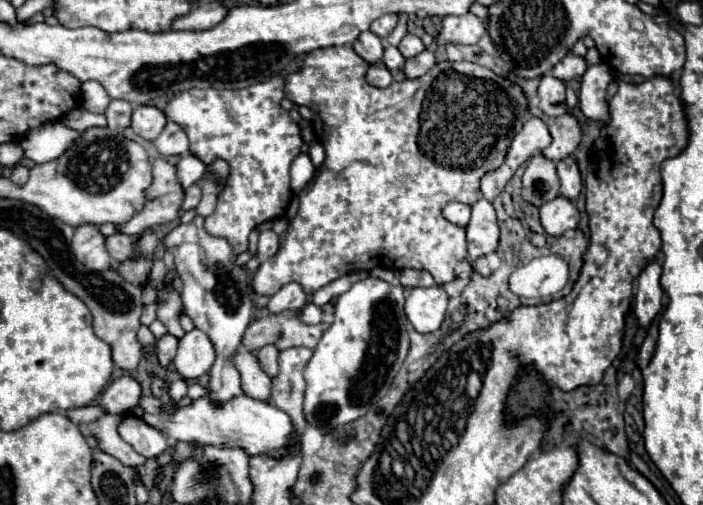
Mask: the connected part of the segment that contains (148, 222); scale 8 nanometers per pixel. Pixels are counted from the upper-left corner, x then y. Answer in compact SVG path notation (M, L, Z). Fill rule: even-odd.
M157 158L153 162L153 184L147 190L147 204L143 212L119 226L119 230L127 236L135 236L151 226L167 224L179 216L181 202L183 188L177 180L177 168L163 158Z

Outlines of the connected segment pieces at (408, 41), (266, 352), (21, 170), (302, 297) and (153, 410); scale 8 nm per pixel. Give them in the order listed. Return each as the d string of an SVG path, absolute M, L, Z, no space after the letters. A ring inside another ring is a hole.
M405 34L405 38L399 42L399 52L403 54L403 58L415 58L423 50L425 50L425 46L423 46L423 42L417 36Z
M267 344L257 352L257 360L269 376L275 376L275 372L277 372L277 354L279 354L279 350L273 344Z
M19 164L19 166L13 168L13 172L11 172L11 180L13 180L13 184L23 186L23 184L27 182L27 178L29 178L29 168L27 168L25 164Z
M291 282L291 284L285 284L277 294L269 298L267 310L271 314L281 314L285 310L301 310L305 304L307 304L307 294L299 284Z
M141 396L141 400L139 400L139 406L145 410L145 412L149 412L149 414L157 414L159 412L159 406L161 406L161 400L159 398L155 398L155 396Z

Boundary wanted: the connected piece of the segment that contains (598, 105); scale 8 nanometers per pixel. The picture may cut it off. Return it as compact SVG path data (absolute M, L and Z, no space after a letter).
M595 64L589 66L587 72L583 74L581 80L581 92L579 92L579 100L581 100L581 110L587 118L599 120L599 122L607 122L609 110L607 110L607 86L613 80L611 70L607 68L607 64Z

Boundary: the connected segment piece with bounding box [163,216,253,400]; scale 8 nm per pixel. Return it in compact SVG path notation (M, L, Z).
M195 216L193 222L179 224L171 232L167 232L163 238L163 246L175 256L175 266L183 282L181 298L185 314L195 322L197 328L207 332L217 350L217 360L209 372L211 378L207 384L211 390L211 398L229 400L231 396L241 394L239 372L235 372L231 356L241 344L241 338L253 314L253 290L249 286L247 272L245 268L235 264L235 256L227 240L207 236L203 228L203 216Z

